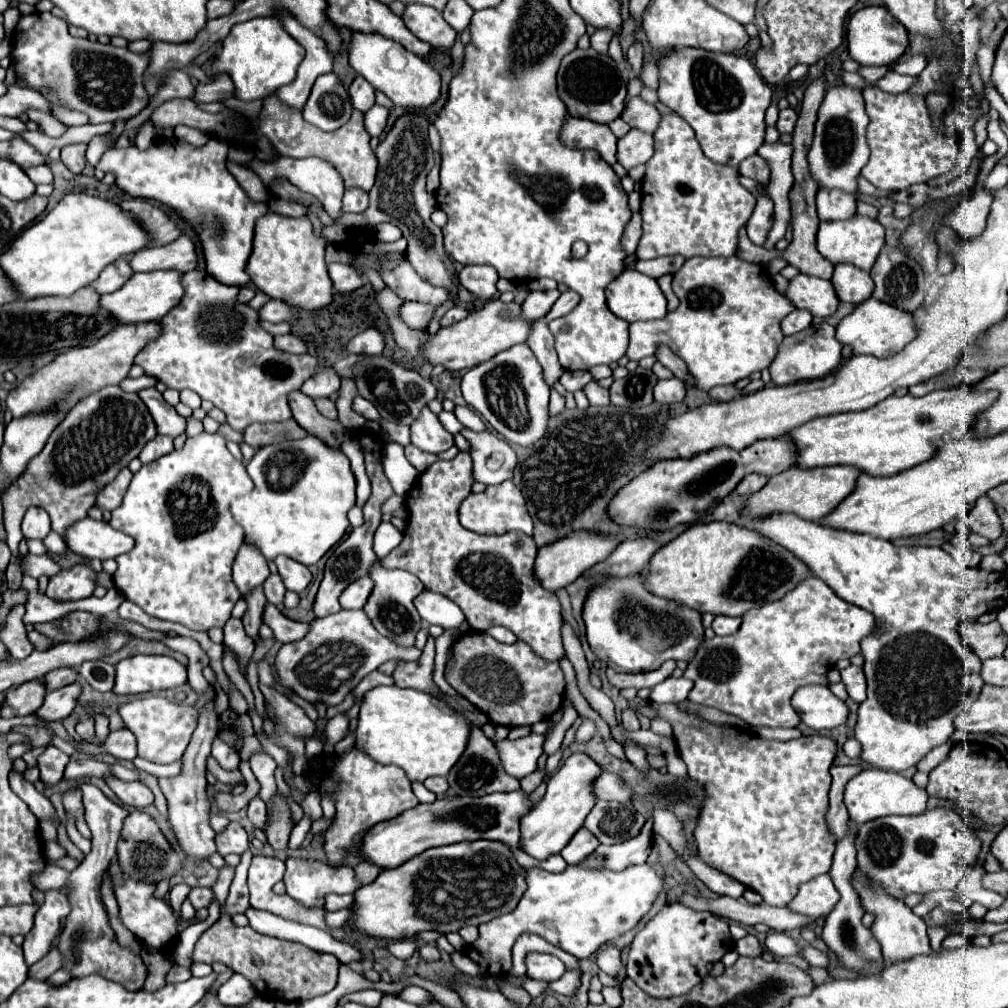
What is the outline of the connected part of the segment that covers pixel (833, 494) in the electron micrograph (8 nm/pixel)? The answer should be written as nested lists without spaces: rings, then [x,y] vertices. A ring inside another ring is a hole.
[[[834,465],[834,467],[816,467],[816,469],[802,469],[802,467],[792,467],[786,469],[784,473],[778,473],[770,477],[768,485],[760,489],[760,493],[750,495],[746,509],[744,509],[744,519],[754,517],[760,513],[796,513],[798,517],[804,517],[808,521],[820,521],[822,517],[830,515],[856,487],[856,479],[862,471],[852,465]]]

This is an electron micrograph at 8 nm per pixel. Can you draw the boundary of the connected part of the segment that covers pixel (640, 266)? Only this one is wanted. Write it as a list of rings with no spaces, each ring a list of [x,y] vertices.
[[[658,257],[654,261],[636,261],[636,269],[644,275],[650,275],[654,279],[658,279],[660,275],[666,275],[666,273],[676,273],[680,269],[680,265],[684,263],[682,257]]]

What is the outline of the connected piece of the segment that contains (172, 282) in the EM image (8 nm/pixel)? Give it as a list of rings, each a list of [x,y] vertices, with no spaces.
[[[168,269],[168,271],[148,271],[148,273],[136,273],[132,279],[128,279],[118,291],[102,295],[100,305],[104,305],[122,325],[136,323],[136,321],[160,321],[170,309],[174,309],[184,295],[182,287],[182,273]]]

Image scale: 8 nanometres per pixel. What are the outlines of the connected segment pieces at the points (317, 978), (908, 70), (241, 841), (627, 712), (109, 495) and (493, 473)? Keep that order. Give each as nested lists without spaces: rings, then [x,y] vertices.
[[[224,867],[220,869],[220,877],[212,891],[216,893],[216,899],[220,903],[220,917],[218,921],[206,929],[196,947],[194,947],[194,961],[204,961],[204,963],[214,963],[220,961],[226,967],[234,969],[236,973],[244,975],[252,985],[258,989],[260,997],[272,999],[272,1001],[306,1001],[316,995],[324,995],[334,989],[336,979],[338,979],[338,959],[328,953],[314,951],[302,943],[292,943],[284,941],[278,937],[262,935],[256,933],[252,927],[236,927],[230,919],[230,915],[224,913],[226,897],[228,897],[228,887],[234,879],[234,869]]]
[[[916,55],[916,57],[910,57],[910,59],[902,59],[894,65],[894,71],[900,73],[900,75],[920,75],[922,69],[926,67],[926,57],[922,55]]]
[[[228,823],[224,831],[216,833],[216,845],[222,857],[228,853],[242,855],[248,849],[248,835],[240,823]]]
[[[624,709],[622,711],[622,725],[626,731],[636,731],[640,729],[640,723],[638,723],[638,717],[636,717],[636,711],[634,709]]]
[[[122,469],[120,477],[116,477],[116,481],[112,481],[112,485],[106,485],[98,493],[96,507],[102,509],[102,511],[114,511],[122,503],[124,493],[126,493],[126,489],[130,485],[130,479],[132,479],[132,473],[128,469]]]
[[[468,429],[460,431],[470,443],[472,455],[472,477],[484,485],[500,485],[500,479],[512,479],[516,467],[514,449],[492,431],[474,433]]]

